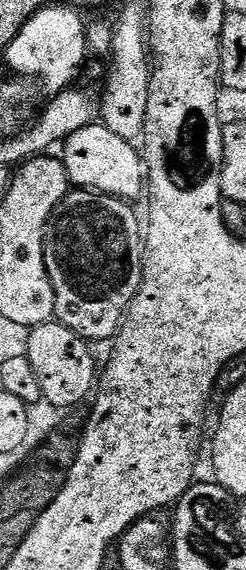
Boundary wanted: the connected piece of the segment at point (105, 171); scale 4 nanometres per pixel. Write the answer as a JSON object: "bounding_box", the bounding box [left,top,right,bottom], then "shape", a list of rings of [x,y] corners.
{"bounding_box":[61,121,145,201],"shape":[[[94,121],[87,127],[73,133],[62,144],[61,158],[67,169],[67,178],[76,188],[94,189],[101,195],[113,195],[116,199],[135,201],[145,191],[145,164],[134,142],[117,137],[113,129]]]}

